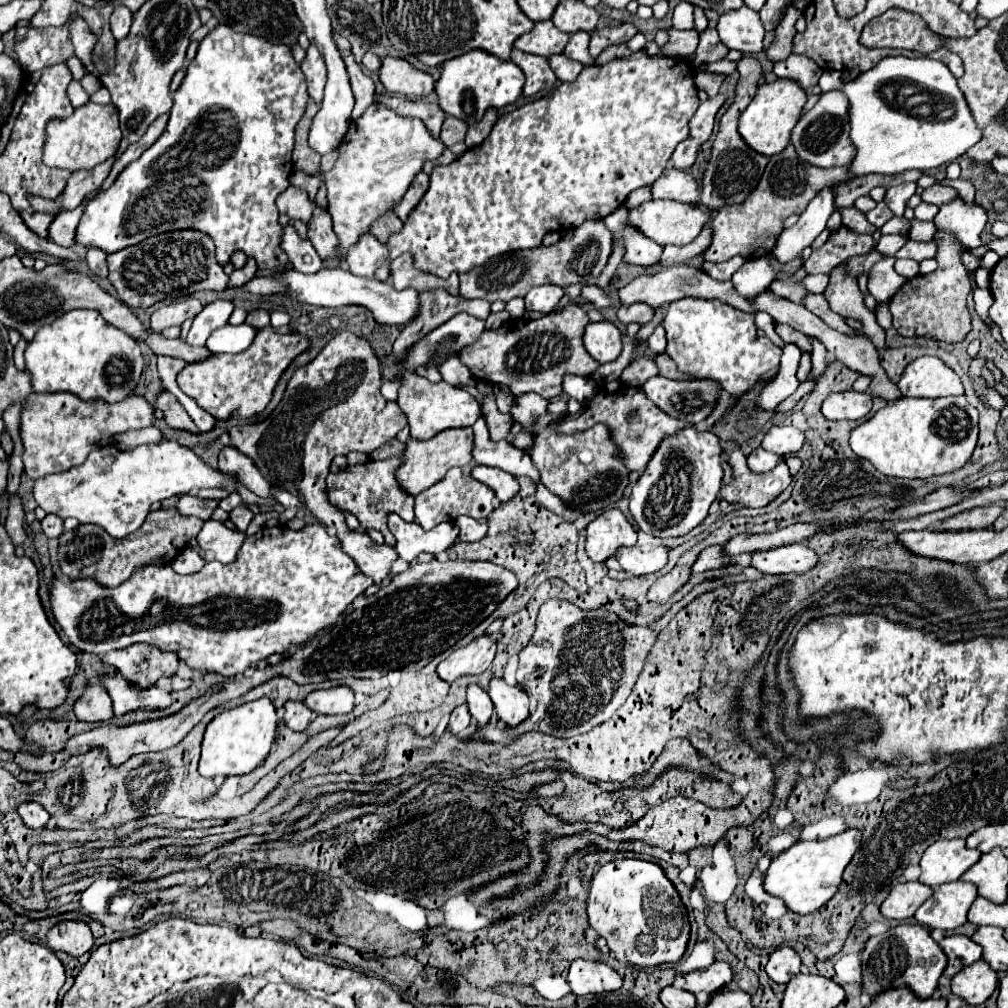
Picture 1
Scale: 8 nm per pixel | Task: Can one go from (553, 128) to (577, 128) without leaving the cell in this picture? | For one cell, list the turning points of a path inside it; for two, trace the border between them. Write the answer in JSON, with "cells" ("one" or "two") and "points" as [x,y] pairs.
{"cells":"one","points":[[565,124]]}

